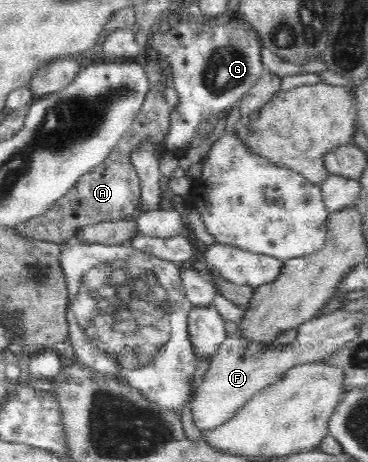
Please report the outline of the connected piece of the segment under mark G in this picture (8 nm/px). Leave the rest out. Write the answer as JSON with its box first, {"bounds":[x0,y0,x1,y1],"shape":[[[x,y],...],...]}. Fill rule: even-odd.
{"bounds":[151,16,264,158],"shape":[[[239,16],[233,18],[224,25],[209,24],[206,19],[191,18],[190,21],[181,21],[177,26],[171,27],[165,33],[153,30],[151,33],[151,53],[160,52],[165,56],[172,70],[174,88],[179,95],[179,103],[171,108],[169,116],[169,132],[163,142],[163,150],[171,150],[172,154],[181,158],[189,148],[189,143],[195,136],[195,130],[200,122],[214,120],[230,110],[232,105],[237,104],[255,86],[260,74],[264,69],[261,60],[262,44],[257,31],[252,30],[249,24],[242,21]]]}

